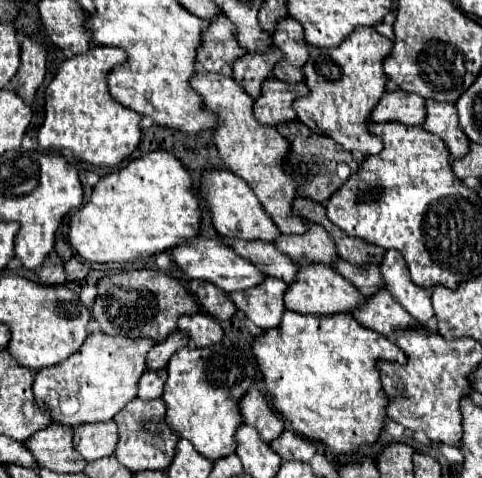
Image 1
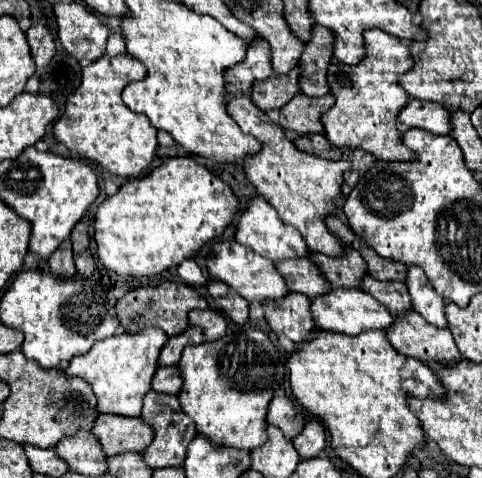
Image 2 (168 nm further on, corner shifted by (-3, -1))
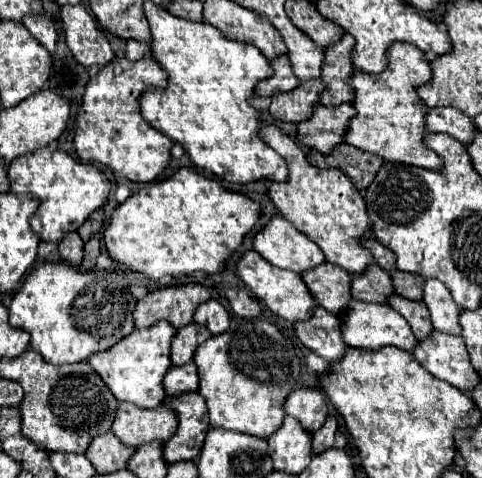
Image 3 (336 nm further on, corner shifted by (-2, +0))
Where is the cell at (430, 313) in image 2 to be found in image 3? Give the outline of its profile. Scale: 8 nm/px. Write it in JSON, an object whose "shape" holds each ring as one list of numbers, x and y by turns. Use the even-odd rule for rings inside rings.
{"shape":[[425,279,423,285,423,303,429,309,431,315,431,323,437,331,443,333,451,333,451,335,459,335,461,327,459,327,459,307,455,305,449,289,437,281,437,279]]}

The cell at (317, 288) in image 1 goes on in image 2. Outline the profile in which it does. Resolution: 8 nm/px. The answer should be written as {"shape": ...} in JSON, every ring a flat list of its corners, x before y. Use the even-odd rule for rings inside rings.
{"shape":[[336,288,320,298,314,298,312,300,312,316,314,316,316,324,320,324,320,328,338,332,338,334,348,334,348,336,356,336,366,330,386,332,394,322,394,316,376,298,372,298,364,290,352,290,352,288,348,288,348,290]]}

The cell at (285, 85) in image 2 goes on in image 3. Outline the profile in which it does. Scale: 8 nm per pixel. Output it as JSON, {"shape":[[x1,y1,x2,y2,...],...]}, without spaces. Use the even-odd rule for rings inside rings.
{"shape":[[315,79,315,81,303,81,291,93,275,93,275,97,271,97,269,113,281,121,293,121,293,123,303,121,311,117,311,109,317,103,319,93,323,89,325,83,321,79]]}

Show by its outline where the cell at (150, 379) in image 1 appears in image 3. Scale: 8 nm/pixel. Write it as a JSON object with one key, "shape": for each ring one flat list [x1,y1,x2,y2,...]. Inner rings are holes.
{"shape":[[187,363,183,367,171,367,167,375,163,377,163,387,167,395,179,395,187,391,195,391,199,387,199,377,197,369,193,363]]}

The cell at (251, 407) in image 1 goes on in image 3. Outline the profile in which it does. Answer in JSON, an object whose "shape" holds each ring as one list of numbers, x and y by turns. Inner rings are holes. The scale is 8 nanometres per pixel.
{"shape":[[295,389,283,405,285,415,297,417,307,431,317,431,327,417,327,403,319,389]]}

